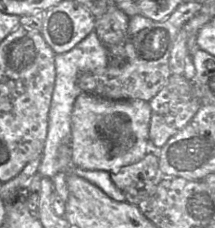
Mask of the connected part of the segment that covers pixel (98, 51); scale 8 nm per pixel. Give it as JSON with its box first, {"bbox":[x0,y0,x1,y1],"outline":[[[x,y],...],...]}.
{"bbox":[38,31,109,201],"outline":[[[93,31],[80,43],[68,52],[55,55],[56,78],[49,110],[48,133],[45,141],[42,157],[40,160],[38,174],[41,177],[51,178],[54,193],[64,201],[68,199],[67,172],[60,171],[58,162],[58,150],[65,143],[70,143],[71,115],[76,98],[82,93],[77,84],[80,72],[90,71],[102,73],[108,66],[109,51]]]}

